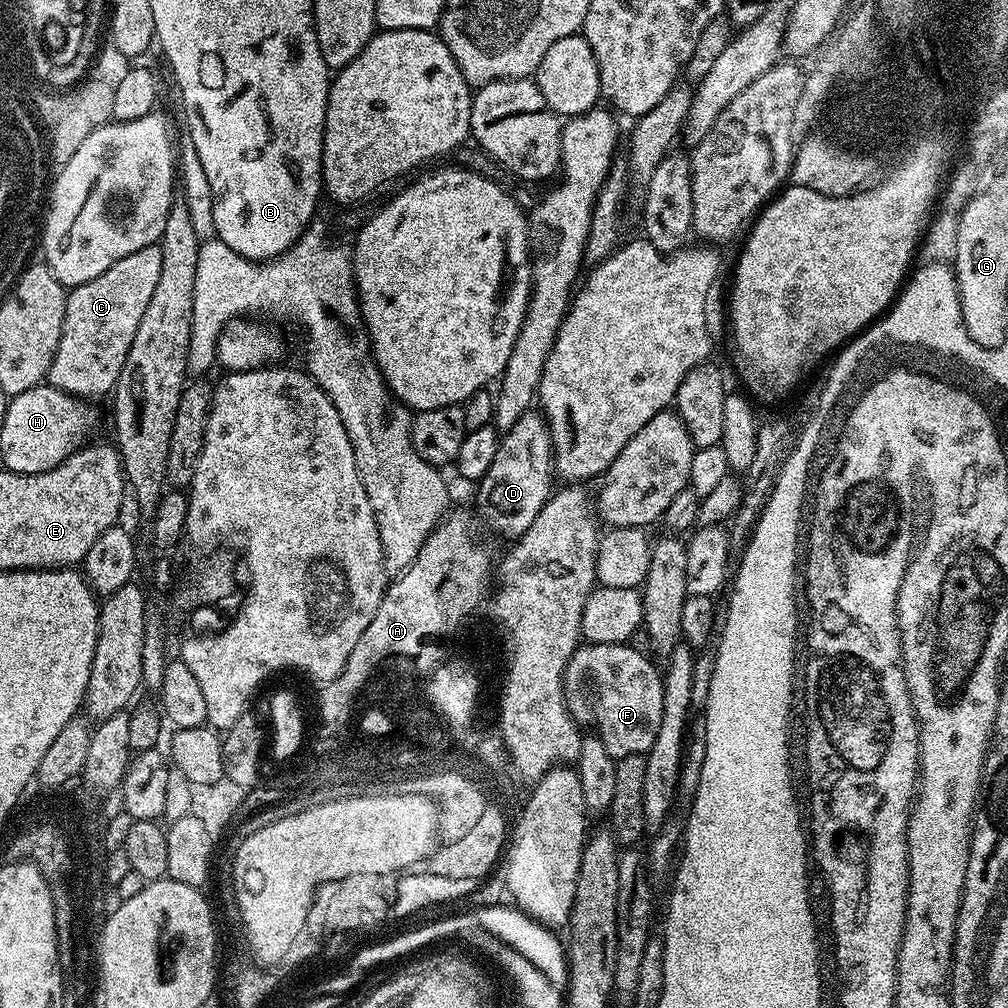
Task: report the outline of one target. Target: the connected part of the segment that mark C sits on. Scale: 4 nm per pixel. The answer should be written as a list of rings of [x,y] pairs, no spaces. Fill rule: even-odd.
[[[154,243],[142,250],[134,250],[134,254],[126,254],[126,258],[114,262],[114,266],[106,270],[106,274],[98,274],[98,278],[90,278],[90,282],[71,289],[66,298],[62,338],[54,354],[54,362],[50,362],[47,383],[89,402],[95,401],[95,396],[107,397],[115,389],[118,374],[126,362],[126,354],[130,354],[130,342],[134,342],[134,334],[138,334],[138,322],[142,322],[142,314],[146,314],[146,306],[154,295],[161,271],[162,250],[159,243]]]

